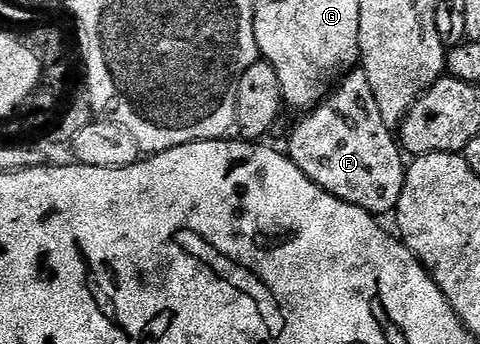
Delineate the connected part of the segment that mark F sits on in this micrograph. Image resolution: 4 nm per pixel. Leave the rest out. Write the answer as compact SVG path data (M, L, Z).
M363 67L353 69L315 109L305 112L301 117L304 118L293 127L292 134L288 137L286 152L289 159L330 195L346 203L354 203L354 207L362 207L373 215L391 214L402 195L406 157L393 130L382 123L382 111L378 111L374 87L370 87L370 79L366 79Z

